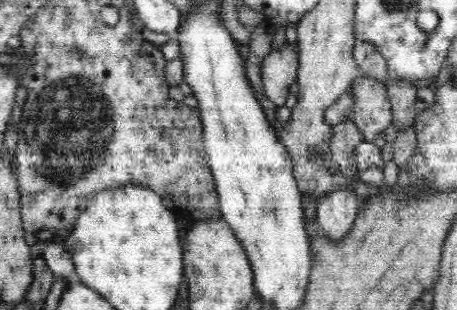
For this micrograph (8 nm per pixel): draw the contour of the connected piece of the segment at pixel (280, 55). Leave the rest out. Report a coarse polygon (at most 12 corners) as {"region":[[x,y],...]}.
{"region":[[286,42],[262,61],[263,94],[286,106],[299,51]]}

